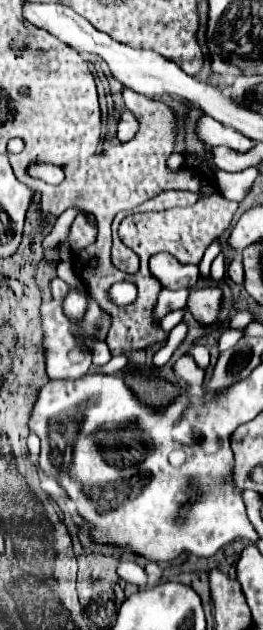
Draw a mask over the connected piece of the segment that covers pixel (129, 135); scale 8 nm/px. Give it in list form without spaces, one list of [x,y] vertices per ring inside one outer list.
[[[126,110],[122,114],[122,118],[120,118],[120,124],[118,124],[118,138],[120,138],[120,142],[132,140],[136,136],[138,128],[140,128],[140,124],[138,124],[136,116],[130,110]]]

